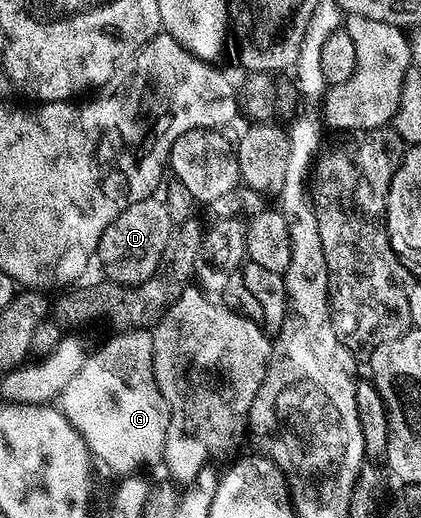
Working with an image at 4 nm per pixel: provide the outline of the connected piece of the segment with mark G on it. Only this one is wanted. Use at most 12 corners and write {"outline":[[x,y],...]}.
{"outline":[[151,329],[85,357],[58,406],[116,475],[163,463]]}

